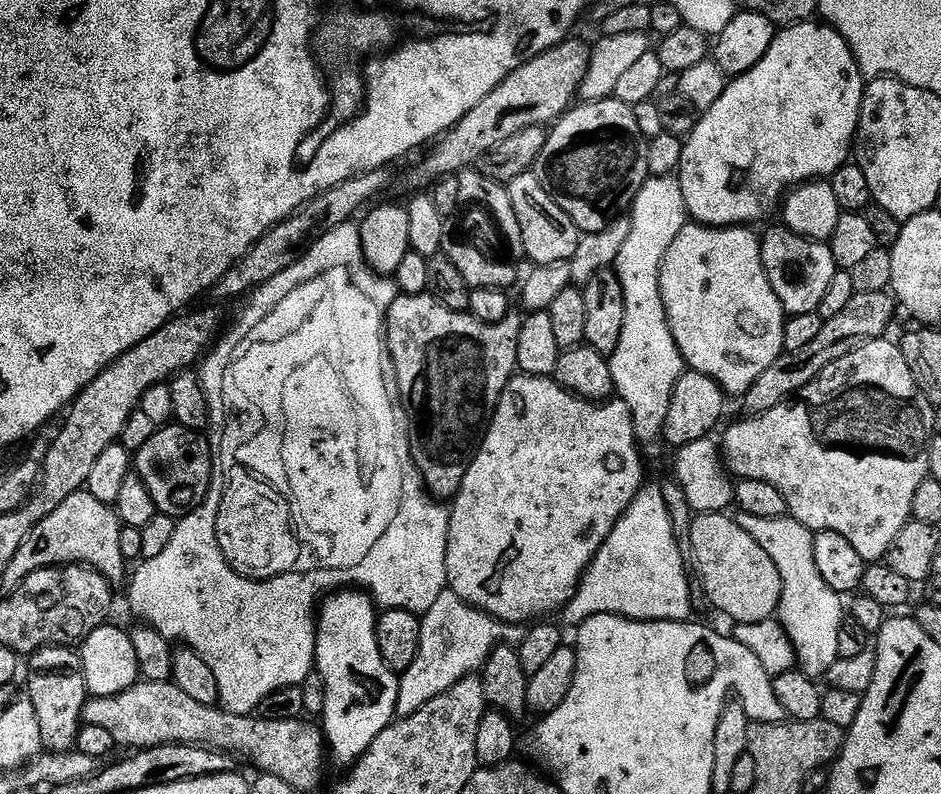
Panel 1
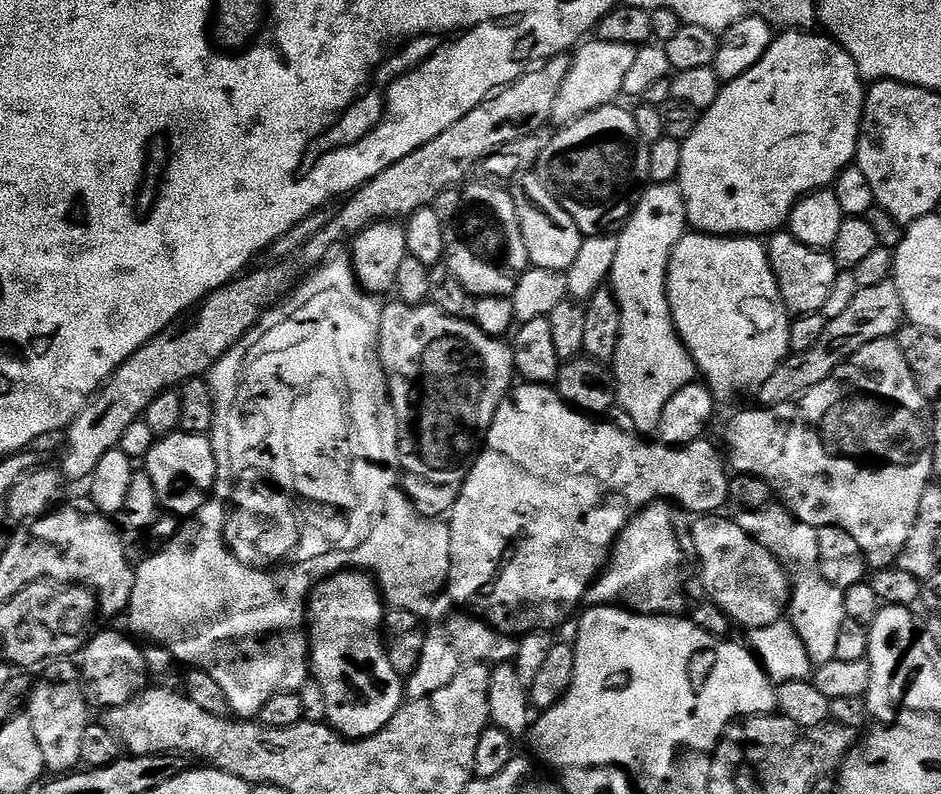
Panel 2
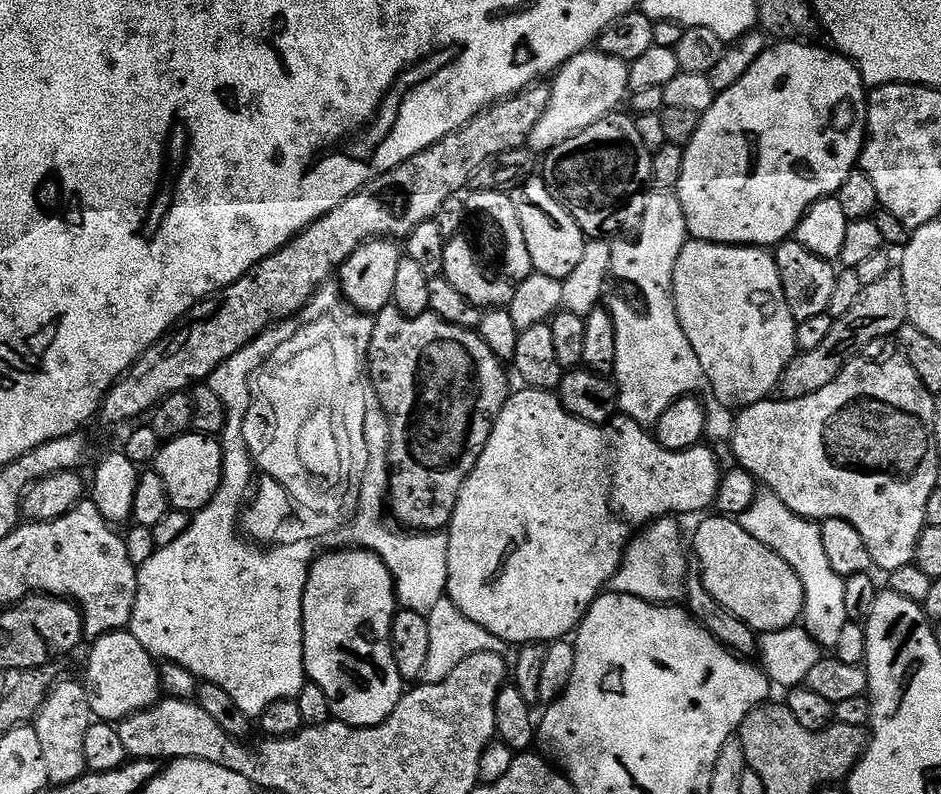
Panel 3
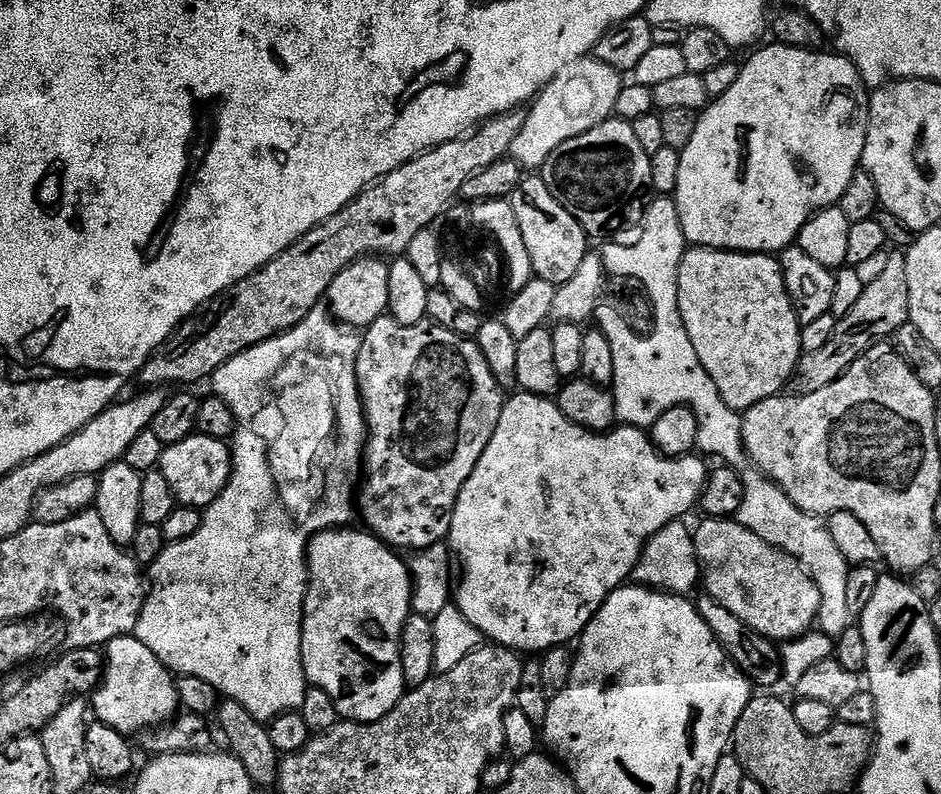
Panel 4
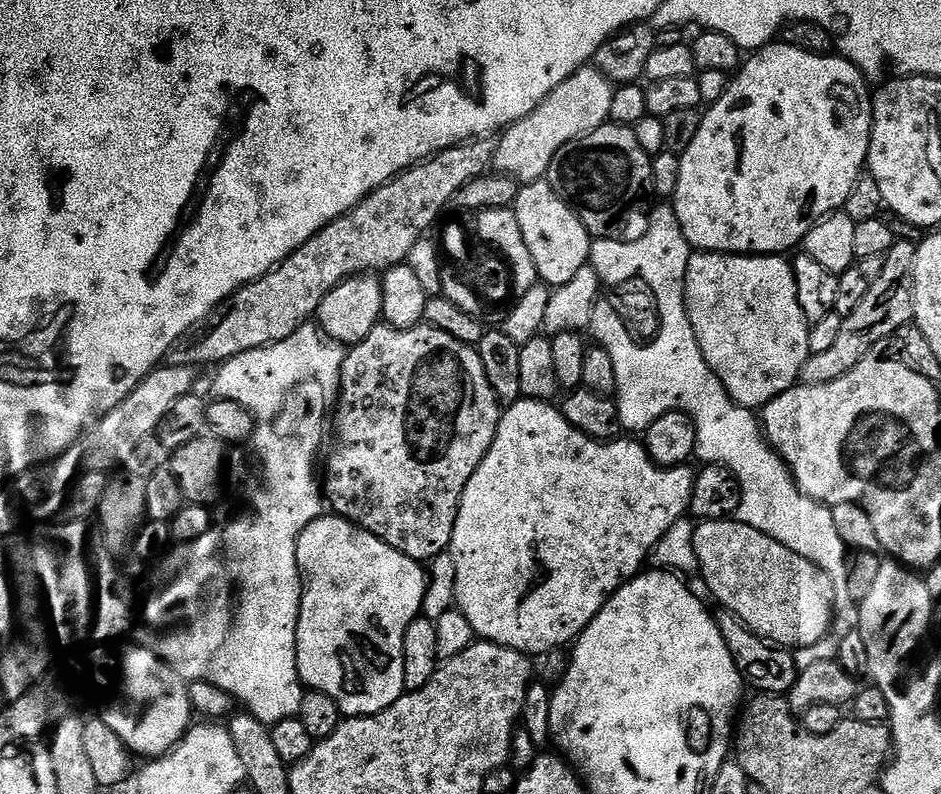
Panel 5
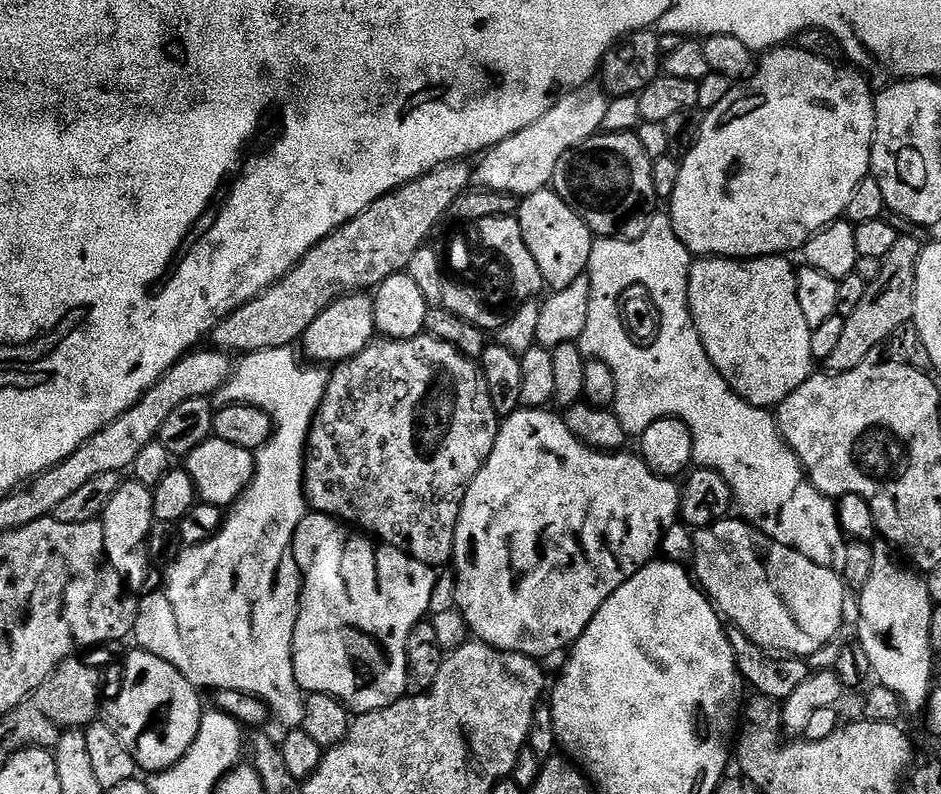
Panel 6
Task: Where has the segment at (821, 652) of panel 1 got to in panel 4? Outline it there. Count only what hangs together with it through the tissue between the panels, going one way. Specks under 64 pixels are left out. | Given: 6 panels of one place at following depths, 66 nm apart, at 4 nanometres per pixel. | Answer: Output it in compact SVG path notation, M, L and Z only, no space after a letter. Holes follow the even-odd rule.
M763 474L748 476L744 482L744 501L736 511L735 519L746 526L758 538L770 542L770 546L780 548L790 554L812 575L813 582L820 591L819 631L833 638L841 636L850 627L850 617L846 610L846 578L849 562L834 546L827 523L821 517L804 512L774 483Z

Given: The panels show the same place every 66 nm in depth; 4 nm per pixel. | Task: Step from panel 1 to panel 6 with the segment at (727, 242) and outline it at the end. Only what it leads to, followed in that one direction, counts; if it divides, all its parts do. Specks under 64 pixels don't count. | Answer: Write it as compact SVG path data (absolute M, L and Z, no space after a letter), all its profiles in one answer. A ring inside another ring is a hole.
M783 255L757 256L755 260L700 258L688 275L688 309L710 362L733 392L756 408L775 409L814 372L810 350L813 328L806 326L802 306L798 306L797 269L788 260Z

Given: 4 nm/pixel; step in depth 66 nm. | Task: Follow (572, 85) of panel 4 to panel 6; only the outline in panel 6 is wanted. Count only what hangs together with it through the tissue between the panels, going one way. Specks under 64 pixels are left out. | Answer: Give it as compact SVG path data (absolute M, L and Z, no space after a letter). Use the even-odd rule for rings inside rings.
M581 86L565 91L553 100L550 110L524 130L518 130L510 138L498 142L479 157L480 165L474 168L474 184L478 188L489 188L491 192L510 194L523 198L549 187L554 178L554 166L558 158L581 142L597 135L604 127L606 106L609 97L599 87Z

